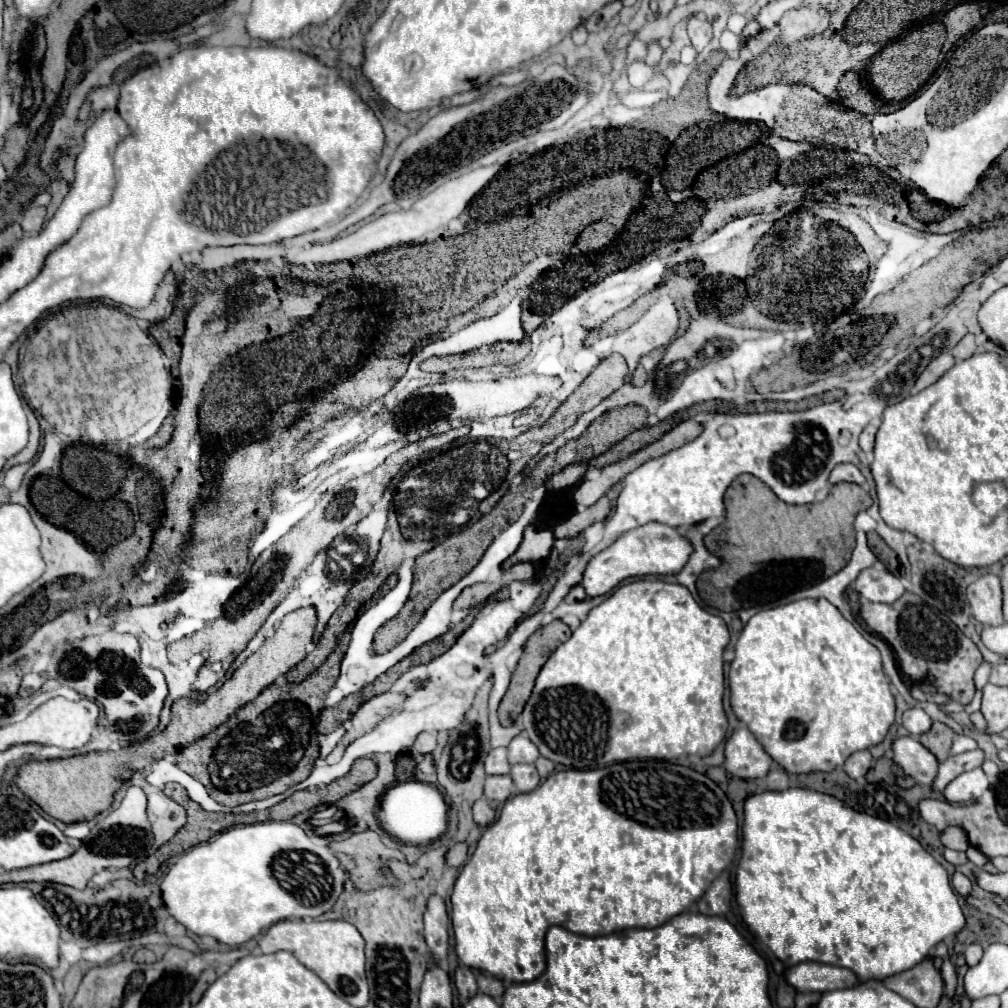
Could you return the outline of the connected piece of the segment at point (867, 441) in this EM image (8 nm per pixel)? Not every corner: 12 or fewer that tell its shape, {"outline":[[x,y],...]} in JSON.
{"outline":[[868,424],[860,434],[860,448],[872,452],[876,426]]}

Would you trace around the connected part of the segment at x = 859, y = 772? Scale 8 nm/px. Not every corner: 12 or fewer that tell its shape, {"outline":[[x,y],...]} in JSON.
{"outline":[[868,750],[854,752],[844,762],[844,772],[850,778],[866,776],[872,768]]}

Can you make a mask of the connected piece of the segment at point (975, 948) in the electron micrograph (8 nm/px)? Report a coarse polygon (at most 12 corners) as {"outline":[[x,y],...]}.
{"outline":[[970,944],[964,950],[968,966],[978,964],[982,946]]}

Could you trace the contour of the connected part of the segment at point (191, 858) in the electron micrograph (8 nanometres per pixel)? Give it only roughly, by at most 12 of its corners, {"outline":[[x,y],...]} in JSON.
{"outline":[[292,822],[224,830],[162,880],[168,912],[238,946],[318,918],[350,856]]}

